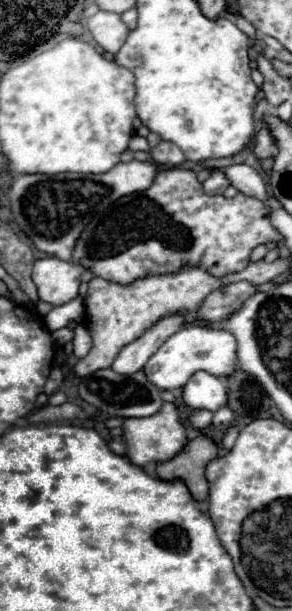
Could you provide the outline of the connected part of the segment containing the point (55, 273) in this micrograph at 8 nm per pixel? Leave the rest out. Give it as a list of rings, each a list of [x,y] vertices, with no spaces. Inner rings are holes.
[[[48,256],[36,260],[32,270],[32,280],[38,286],[40,300],[60,306],[78,296],[80,274],[82,274],[80,266],[64,262],[56,256]]]

